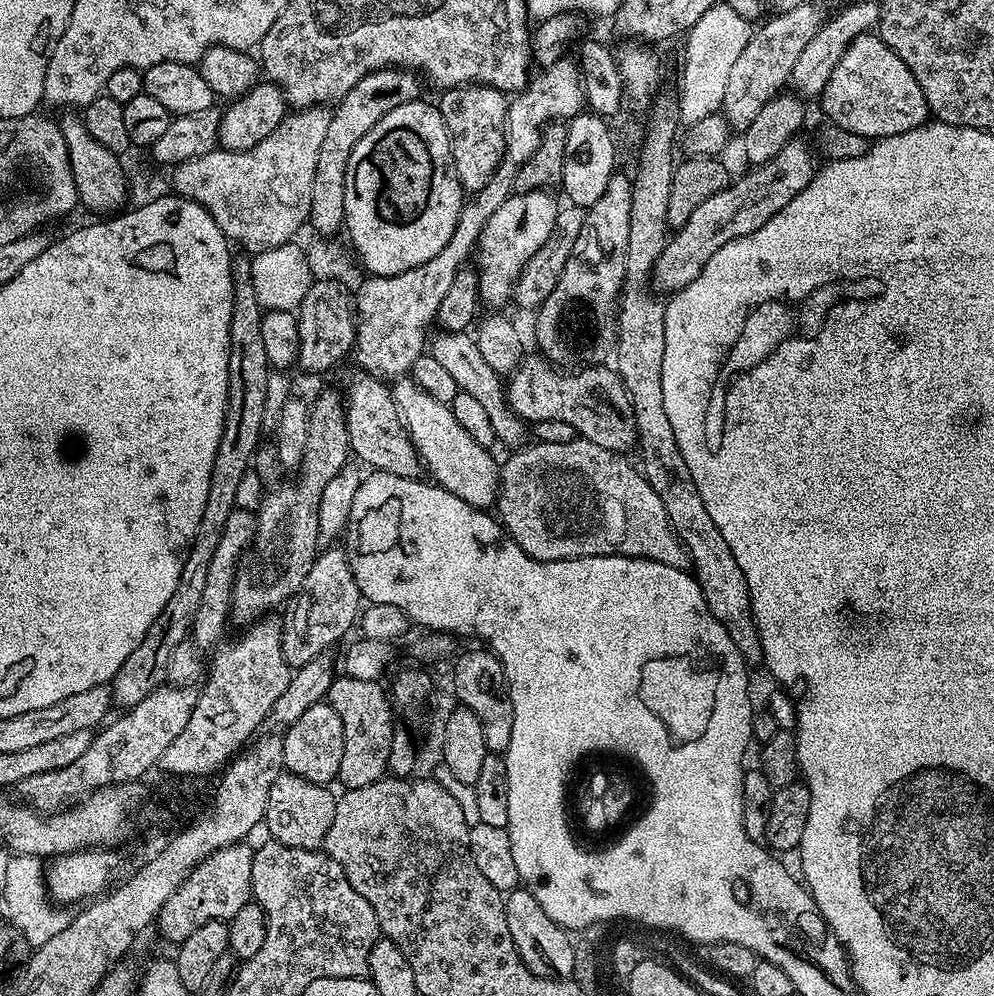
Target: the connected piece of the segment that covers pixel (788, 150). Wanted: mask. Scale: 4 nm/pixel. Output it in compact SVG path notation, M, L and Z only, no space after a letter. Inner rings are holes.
M793 138L789 144L782 146L773 160L755 165L748 171L752 172L746 173L741 180L733 179L727 188L718 190L718 194L710 194L710 198L706 198L706 202L690 214L690 222L686 222L686 226L682 226L669 239L652 271L652 279L659 291L661 288L667 294L675 294L688 288L690 282L702 274L706 262L710 262L710 258L714 258L726 242L734 242L766 226L766 222L770 222L770 218L774 218L774 214L778 214L790 198L806 190L818 171L818 164L812 161L811 150L800 138Z

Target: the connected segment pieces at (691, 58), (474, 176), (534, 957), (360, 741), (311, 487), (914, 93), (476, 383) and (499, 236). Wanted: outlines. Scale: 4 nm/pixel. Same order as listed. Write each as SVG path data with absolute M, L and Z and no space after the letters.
M725 2L717 3L715 9L702 18L683 37L684 69L680 72L680 123L689 126L721 111L724 103L726 82L730 82L730 70L750 42L754 28L741 14Z
M461 84L458 88L447 89L441 96L444 97L438 100L438 107L446 122L460 185L465 193L474 194L490 182L500 165L509 101L505 93L485 84Z
M521 886L504 896L506 910L506 926L510 926L510 938L514 938L514 946L522 958L522 962L534 974L551 980L567 980L574 970L576 948L569 933L542 906L538 906L538 898Z
M337 675L328 687L326 703L342 718L344 749L342 766L338 777L345 789L370 786L370 782L385 779L390 762L392 733L392 712L394 705L383 683L362 678Z
M324 392L316 401L311 401L310 411L312 417L310 418L310 438L306 442L306 454L304 455L304 461L301 462L298 471L295 473L296 480L287 482L281 482L275 486L269 487L267 491L263 493L260 499L260 508L254 513L256 518L256 537L252 539L252 543L247 552L240 557L240 565L236 567L236 573L234 574L234 582L232 583L232 611L230 613L231 619L240 623L240 626L247 626L261 618L267 617L271 608L279 609L281 606L287 605L291 601L292 597L300 591L302 582L306 582L306 574L310 574L312 569L312 563L316 561L318 555L318 547L316 543L320 540L320 499L324 496L324 491L328 488L328 483L339 474L344 468L344 463L350 460L350 449L348 447L348 431L346 430L346 422L344 421L344 406L345 401L336 392Z
M876 34L858 36L850 42L819 94L818 102L835 127L862 135L868 142L906 134L906 130L925 124L930 116L918 78L910 74L910 66Z
M440 330L437 333L437 336L435 333L431 337L430 354L434 358L438 358L439 364L454 377L459 391L471 394L485 408L486 415L489 416L491 424L494 425L497 441L501 445L523 445L525 443L525 421L521 420L518 414L514 414L514 410L508 405L505 381L502 379L501 373L493 370L486 362L486 358L482 358L482 350L478 350L475 335L469 334L467 331L446 332Z
M548 190L539 192L522 192L517 191L498 210L494 210L494 215L490 217L490 222L480 235L478 245L478 260L480 256L480 268L478 275L480 277L480 299L489 309L500 310L504 303L513 299L516 283L530 258L546 246L546 238L556 225L556 213L558 203L552 197L553 193Z

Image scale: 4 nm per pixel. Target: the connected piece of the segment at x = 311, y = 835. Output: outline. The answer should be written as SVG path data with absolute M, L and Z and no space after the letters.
M287 770L274 778L274 786L270 786L270 799L266 801L266 814L263 823L268 824L267 835L273 840L284 843L288 847L301 847L302 850L319 849L323 845L326 834L330 830L330 822L334 822L334 810L336 809L337 797L332 796L333 789L323 784L306 782L298 778L293 772Z

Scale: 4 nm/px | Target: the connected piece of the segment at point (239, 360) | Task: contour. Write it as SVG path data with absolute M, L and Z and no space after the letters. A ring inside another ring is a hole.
M236 254L232 257L232 313L230 314L230 358L228 359L228 397L226 398L226 418L222 430L222 442L218 442L218 454L214 454L214 470L210 470L210 494L206 494L206 510L202 510L202 522L198 522L196 537L188 547L186 566L182 566L182 578L162 614L154 618L154 626L142 638L138 650L122 662L118 674L110 681L113 701L121 704L121 709L133 708L146 694L161 687L168 675L170 650L179 640L185 639L186 626L194 622L198 610L198 598L202 598L202 589L206 586L206 569L210 558L214 558L214 549L218 538L222 538L222 529L226 518L236 507L238 484L254 464L257 448L261 447L260 431L264 428L264 416L269 415L266 406L266 382L270 375L270 365L266 358L266 346L262 343L262 318L265 309L254 294L252 281L252 261L247 255Z

